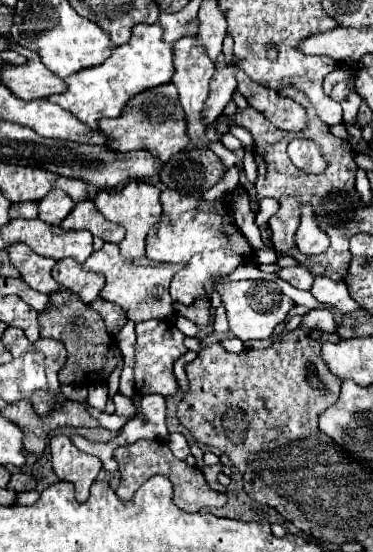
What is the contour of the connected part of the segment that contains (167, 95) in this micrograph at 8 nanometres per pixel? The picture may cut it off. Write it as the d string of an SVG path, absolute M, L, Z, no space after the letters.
M172 83L154 87L154 89L146 89L140 95L132 97L124 105L120 117L100 119L98 131L108 137L106 147L110 147L110 151L122 153L122 151L146 149L162 163L166 163L172 155L176 155L178 151L182 151L190 143L190 137L186 131L184 111L180 101L178 101L176 87Z

